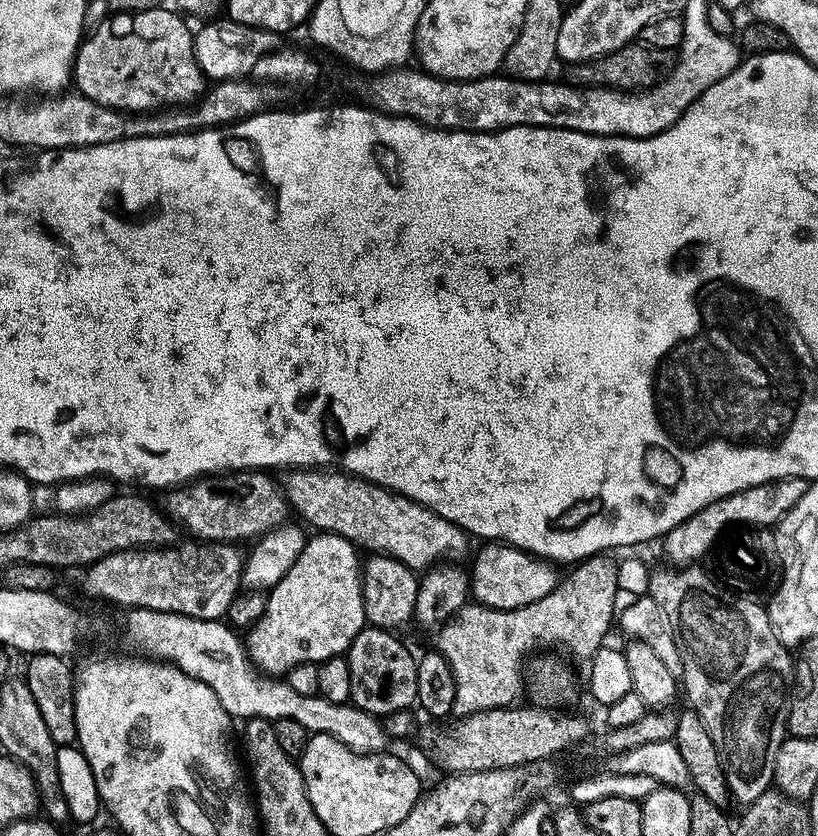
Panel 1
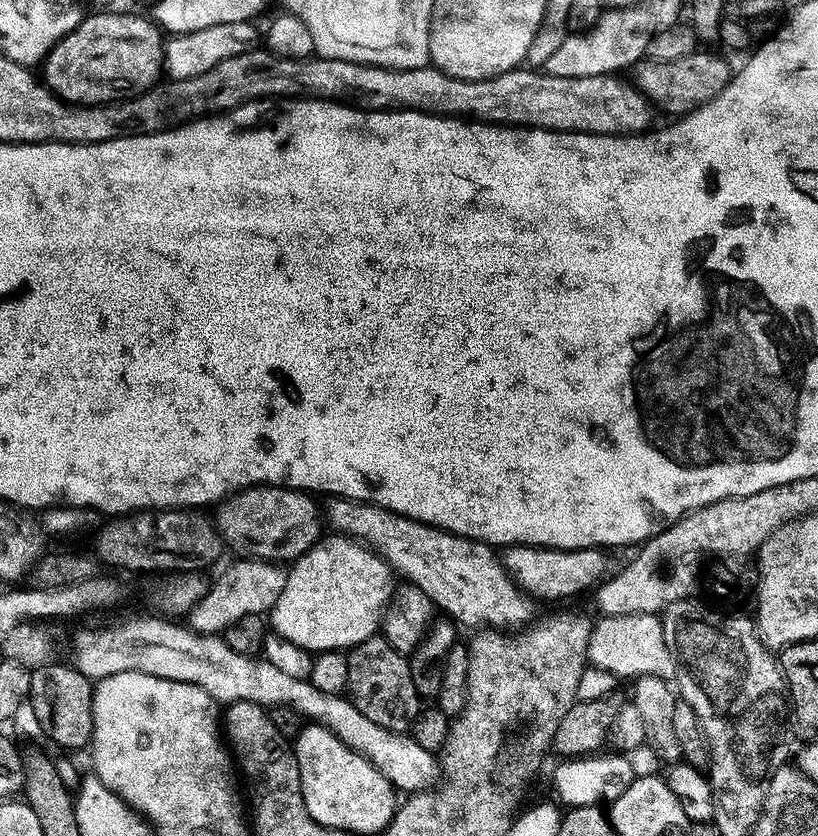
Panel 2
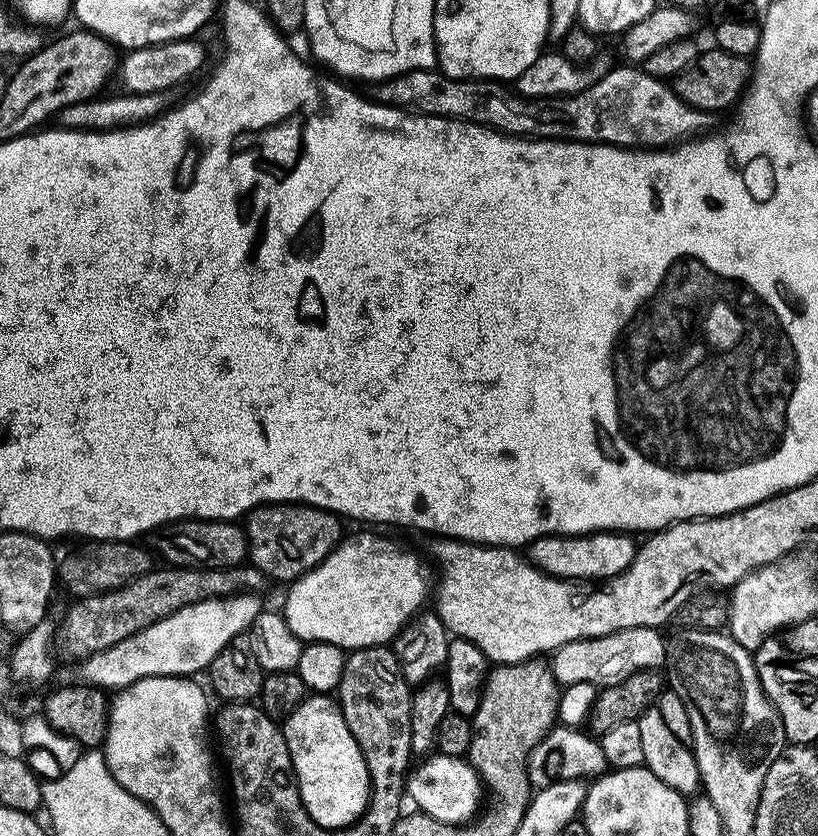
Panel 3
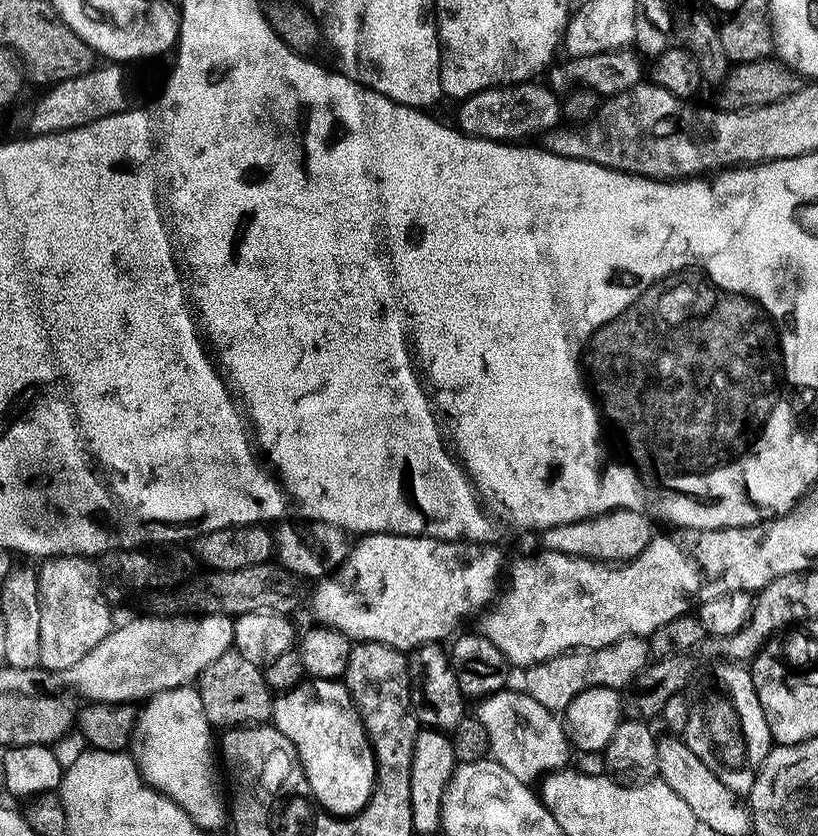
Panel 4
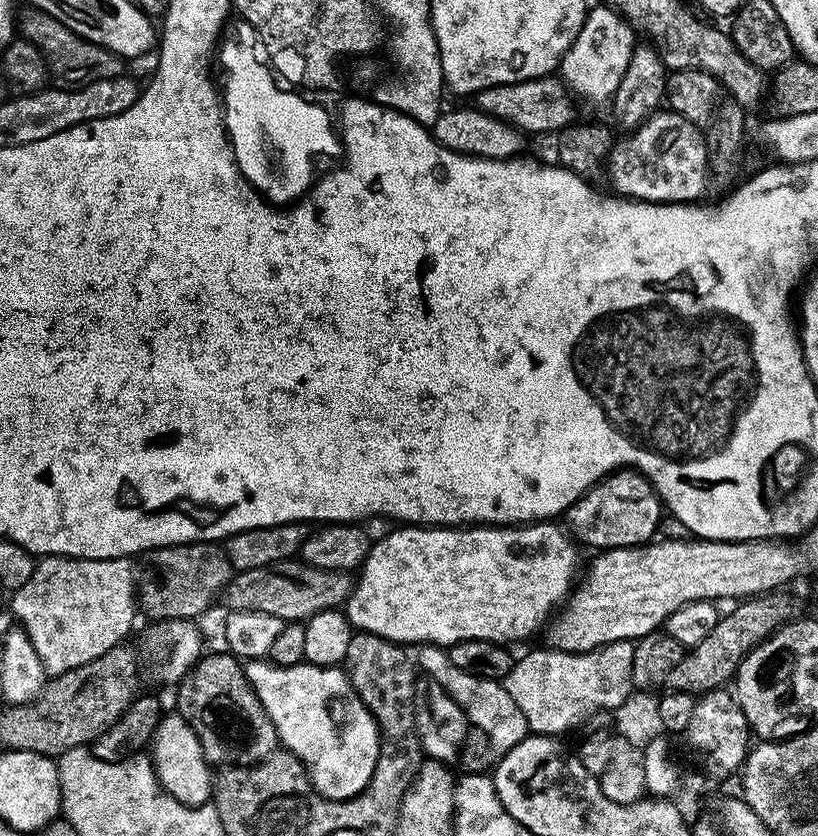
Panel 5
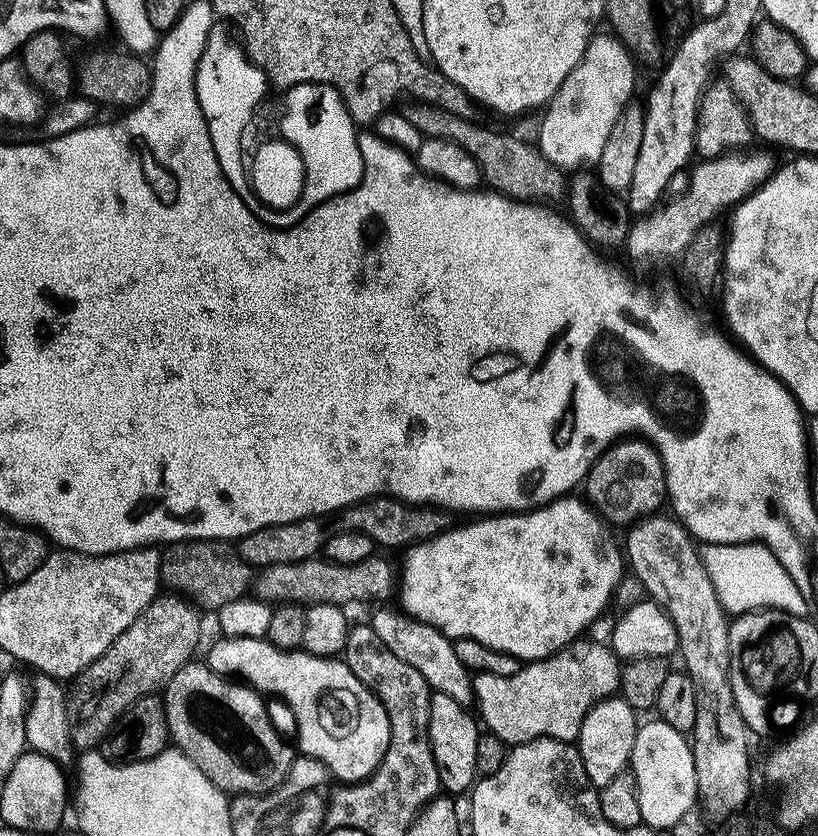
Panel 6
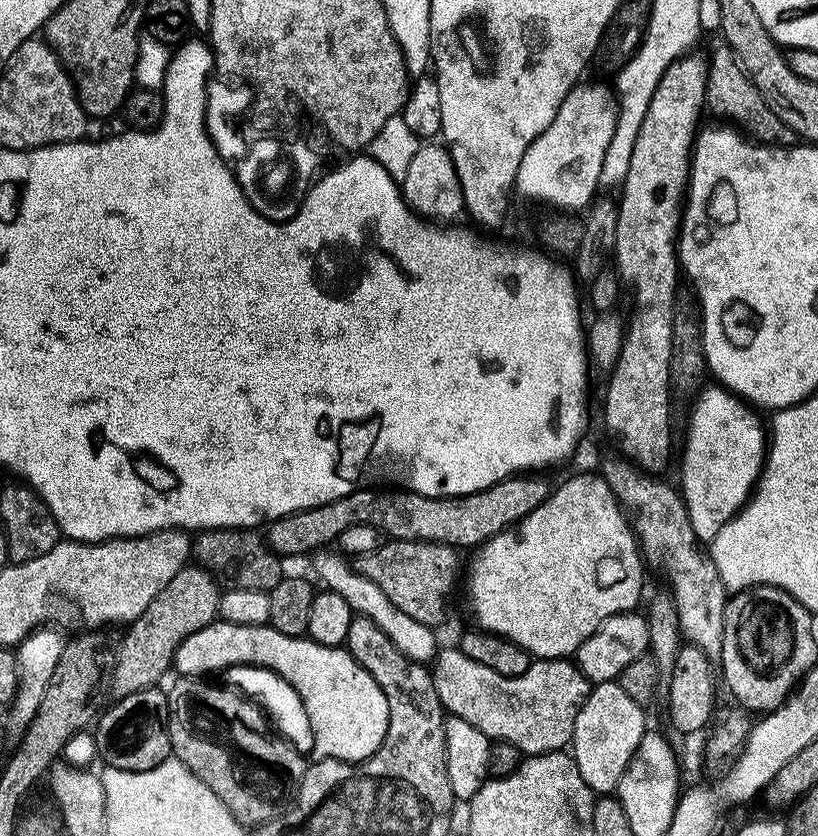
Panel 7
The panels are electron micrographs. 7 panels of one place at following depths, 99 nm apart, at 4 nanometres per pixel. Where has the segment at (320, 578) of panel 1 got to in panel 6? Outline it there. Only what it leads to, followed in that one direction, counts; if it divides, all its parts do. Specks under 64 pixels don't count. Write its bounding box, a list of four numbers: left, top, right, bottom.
[398,498,626,662]

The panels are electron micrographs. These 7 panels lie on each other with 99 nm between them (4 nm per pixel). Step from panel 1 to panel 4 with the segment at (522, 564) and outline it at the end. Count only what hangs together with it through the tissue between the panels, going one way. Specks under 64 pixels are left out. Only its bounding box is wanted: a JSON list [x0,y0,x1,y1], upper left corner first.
[542,508,658,564]

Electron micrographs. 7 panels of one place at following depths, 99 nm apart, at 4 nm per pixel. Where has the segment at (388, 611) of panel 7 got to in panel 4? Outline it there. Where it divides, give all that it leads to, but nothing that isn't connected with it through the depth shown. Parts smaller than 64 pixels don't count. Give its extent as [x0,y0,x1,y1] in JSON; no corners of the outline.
[474,690,573,785]

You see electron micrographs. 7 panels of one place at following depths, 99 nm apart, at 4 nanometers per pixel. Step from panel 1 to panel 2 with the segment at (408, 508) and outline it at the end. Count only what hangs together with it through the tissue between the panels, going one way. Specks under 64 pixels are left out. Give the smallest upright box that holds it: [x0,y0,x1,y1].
[326,498,537,630]

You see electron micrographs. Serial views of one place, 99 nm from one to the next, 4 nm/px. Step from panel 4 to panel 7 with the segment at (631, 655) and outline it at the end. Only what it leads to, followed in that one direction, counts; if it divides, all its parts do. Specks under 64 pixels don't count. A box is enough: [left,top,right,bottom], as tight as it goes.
[431,647,590,757]

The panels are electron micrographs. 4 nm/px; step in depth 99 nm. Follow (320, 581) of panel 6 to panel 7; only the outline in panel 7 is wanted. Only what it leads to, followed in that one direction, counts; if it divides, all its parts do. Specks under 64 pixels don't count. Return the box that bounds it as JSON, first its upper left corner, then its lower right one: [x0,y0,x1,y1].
[358,540,462,630]

